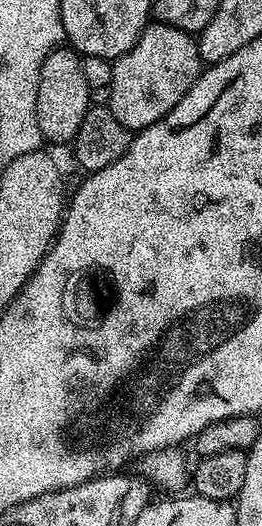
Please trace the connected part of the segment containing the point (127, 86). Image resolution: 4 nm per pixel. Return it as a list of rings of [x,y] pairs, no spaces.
[[[149,24],[143,35],[113,62],[113,88],[109,103],[113,116],[132,132],[144,130],[149,124],[157,124],[193,88],[199,79],[199,43],[184,30],[172,26]]]

